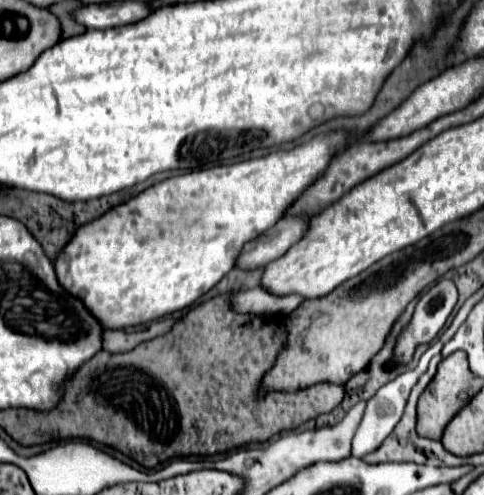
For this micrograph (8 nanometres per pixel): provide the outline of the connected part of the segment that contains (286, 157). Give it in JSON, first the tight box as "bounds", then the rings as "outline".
{"bounds":[53,131,347,329],"outline":[[[341,131],[327,133],[291,151],[275,151],[259,159],[169,177],[127,203],[111,207],[99,219],[77,227],[73,239],[69,239],[53,263],[57,281],[61,281],[67,293],[81,299],[105,329],[133,327],[183,311],[233,269],[239,251],[247,241],[253,241],[273,227],[303,189],[323,175],[345,137],[347,135]]]}

